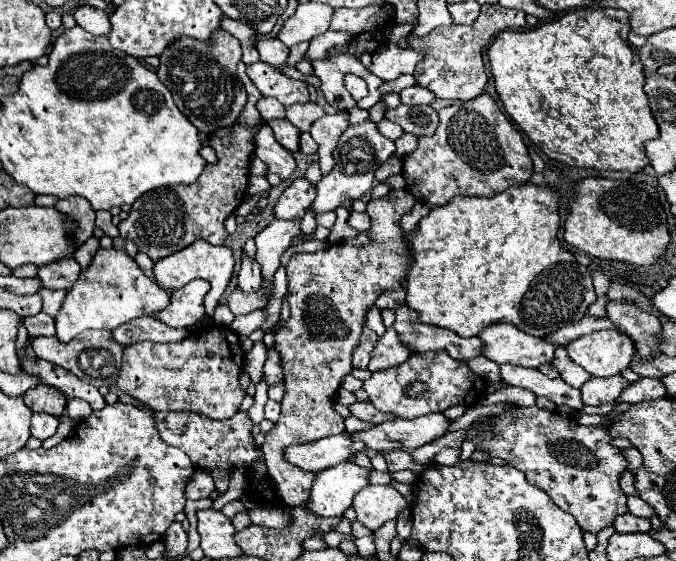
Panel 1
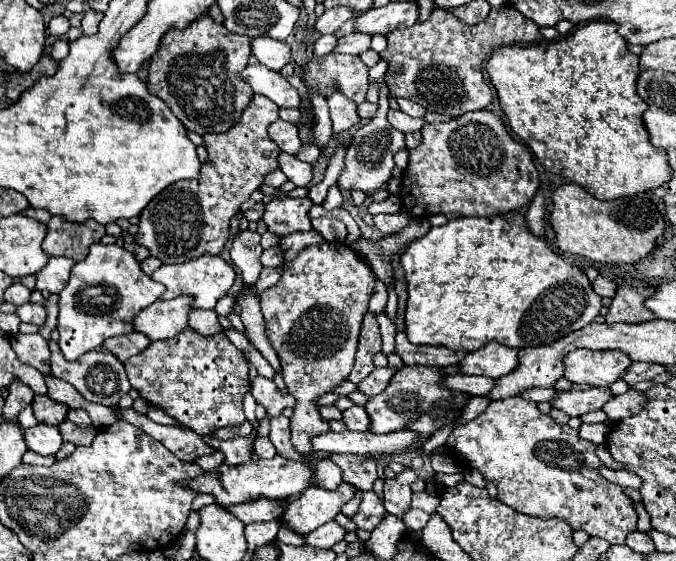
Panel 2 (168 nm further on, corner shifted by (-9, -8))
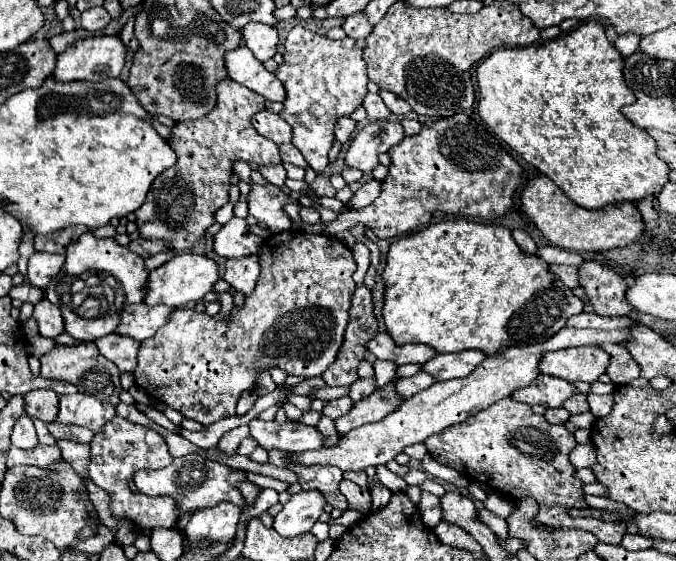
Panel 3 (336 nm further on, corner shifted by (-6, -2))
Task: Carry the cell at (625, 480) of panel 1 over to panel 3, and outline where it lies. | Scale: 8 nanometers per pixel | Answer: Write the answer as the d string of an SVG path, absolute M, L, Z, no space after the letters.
M579 444L569 458L573 460L573 466L577 466L577 468L591 468L591 466L597 464L597 458L595 456L597 454L595 454L595 448L593 446L581 446Z

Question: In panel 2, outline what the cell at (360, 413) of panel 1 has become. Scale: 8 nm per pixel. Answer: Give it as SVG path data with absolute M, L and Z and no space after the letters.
M352 406L348 410L342 412L342 422L346 424L348 430L368 430L370 426L370 418L364 410L364 406Z

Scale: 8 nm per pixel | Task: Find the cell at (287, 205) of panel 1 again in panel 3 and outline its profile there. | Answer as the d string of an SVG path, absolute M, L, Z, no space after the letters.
M253 184L249 192L249 214L259 222L265 222L271 232L285 232L291 228L291 218L285 212L285 206L291 202L293 198L273 184Z

